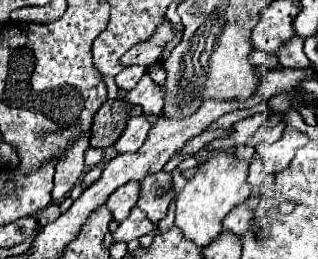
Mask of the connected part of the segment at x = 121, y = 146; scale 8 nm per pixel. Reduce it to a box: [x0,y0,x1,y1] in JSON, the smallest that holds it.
[114,115,152,153]

